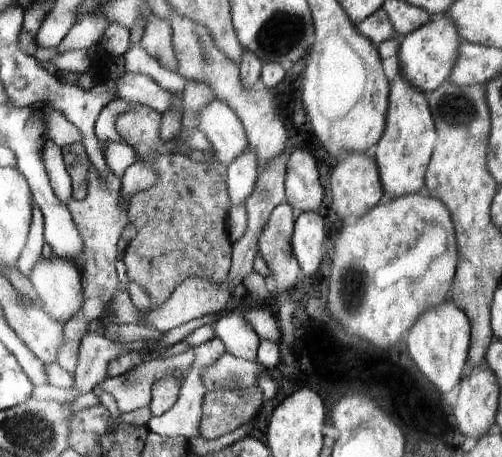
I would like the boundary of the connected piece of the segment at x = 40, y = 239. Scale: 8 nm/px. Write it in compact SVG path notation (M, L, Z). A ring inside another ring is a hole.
M30 197L31 205L31 226L27 237L27 242L18 258L16 267L24 277L29 278L32 270L42 261L41 253L45 239L43 236L44 216L34 197Z

